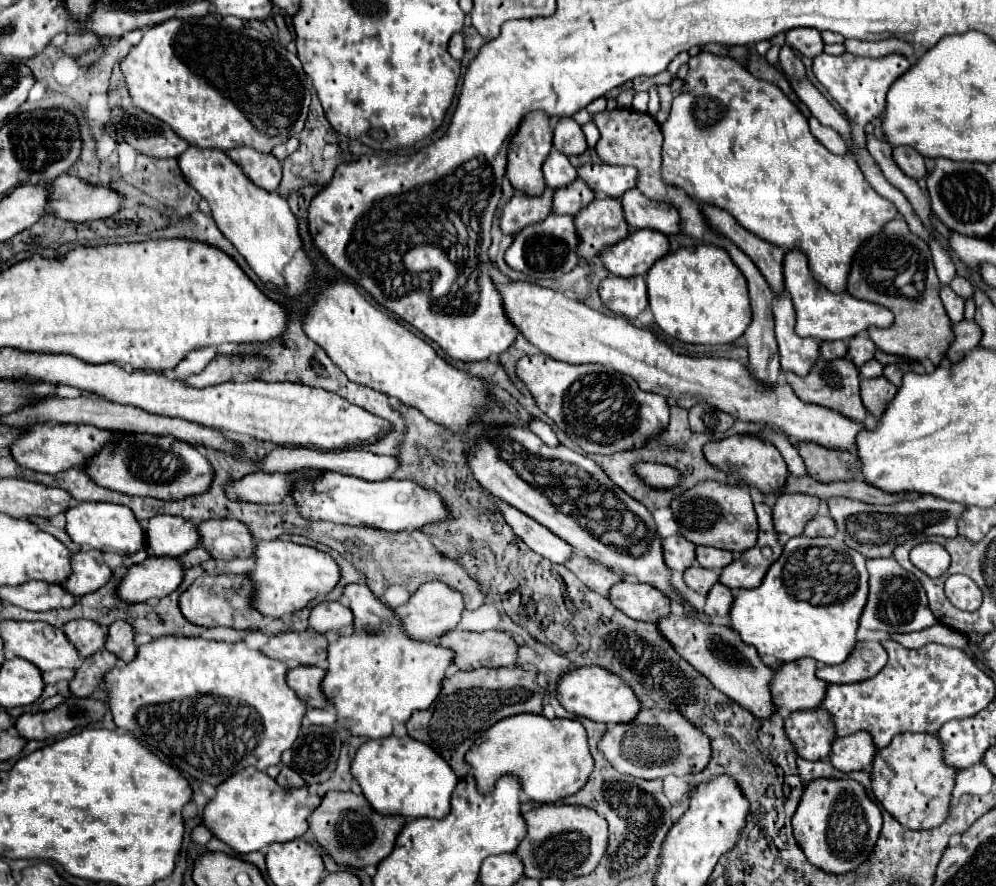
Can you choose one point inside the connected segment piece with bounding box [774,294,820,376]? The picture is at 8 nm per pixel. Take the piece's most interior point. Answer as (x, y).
(797, 355)

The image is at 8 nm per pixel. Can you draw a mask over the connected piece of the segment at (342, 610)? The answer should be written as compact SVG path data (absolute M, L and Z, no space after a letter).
M320 602L310 612L310 628L322 634L340 632L352 624L352 612L342 602Z

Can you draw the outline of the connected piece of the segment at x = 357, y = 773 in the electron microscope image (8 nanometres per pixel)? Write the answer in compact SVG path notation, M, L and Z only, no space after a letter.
M410 736L366 740L354 756L352 776L376 812L400 814L408 820L422 816L444 818L450 812L450 796L458 782L458 776L448 768L446 760L440 760L428 744L420 744Z

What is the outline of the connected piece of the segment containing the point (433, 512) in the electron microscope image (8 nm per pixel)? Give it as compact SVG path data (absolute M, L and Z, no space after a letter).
M324 472L314 486L300 482L292 490L292 496L298 504L300 514L306 518L352 526L370 526L388 532L412 532L428 524L442 522L450 516L448 506L442 504L444 500L440 500L438 492L428 492L428 488L420 488L412 480L390 478L382 482L366 482L356 476Z

